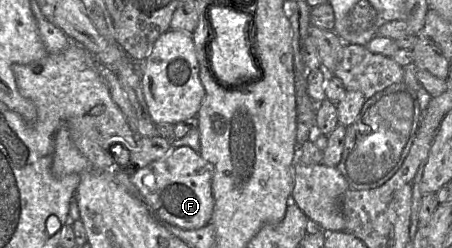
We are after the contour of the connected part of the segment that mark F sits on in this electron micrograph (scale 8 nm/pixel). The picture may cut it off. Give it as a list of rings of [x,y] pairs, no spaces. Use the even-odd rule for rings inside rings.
[[[188,146],[171,147],[161,159],[130,173],[136,193],[160,220],[185,230],[199,229],[212,217],[214,165]]]

